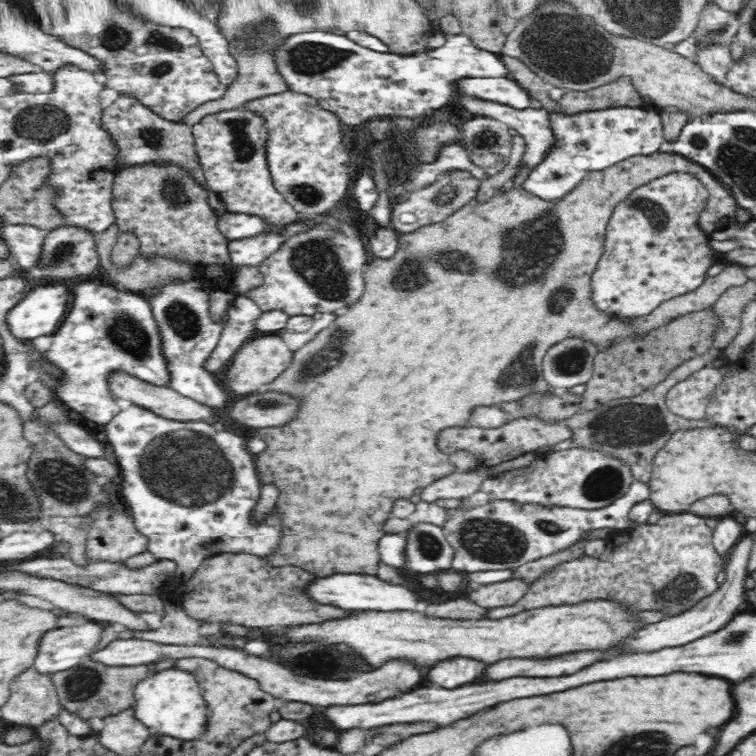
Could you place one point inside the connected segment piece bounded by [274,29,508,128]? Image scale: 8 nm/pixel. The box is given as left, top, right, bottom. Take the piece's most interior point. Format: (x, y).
(355, 83)

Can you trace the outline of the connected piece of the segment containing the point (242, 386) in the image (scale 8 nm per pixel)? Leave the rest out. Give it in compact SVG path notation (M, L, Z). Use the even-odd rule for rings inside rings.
M262 334L261 337L256 337L243 344L236 351L232 364L228 366L228 372L226 372L226 386L230 392L237 396L248 396L252 393L261 392L264 386L276 380L289 367L292 359L293 352L288 349L280 336Z

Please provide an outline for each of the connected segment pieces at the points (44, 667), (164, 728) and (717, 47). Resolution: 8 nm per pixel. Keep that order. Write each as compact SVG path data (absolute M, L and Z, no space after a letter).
M89 620L44 632L34 669L38 673L52 675L74 668L95 652L102 630L99 622Z
M172 667L170 670L152 674L136 684L133 696L136 703L133 708L135 718L158 733L192 741L200 739L207 732L208 705L201 695L197 678L190 672Z
M697 43L697 63L716 83L726 85L726 72L730 70L733 56L729 44Z

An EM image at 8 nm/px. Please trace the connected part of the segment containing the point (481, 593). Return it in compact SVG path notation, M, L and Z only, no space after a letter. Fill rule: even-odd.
M508 579L494 584L476 586L468 598L482 610L515 605L528 592L528 584L520 579Z

